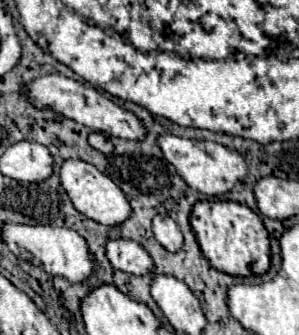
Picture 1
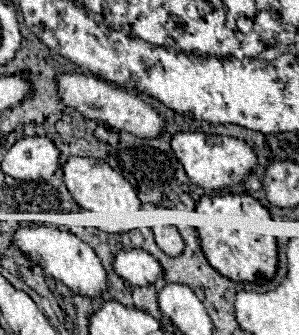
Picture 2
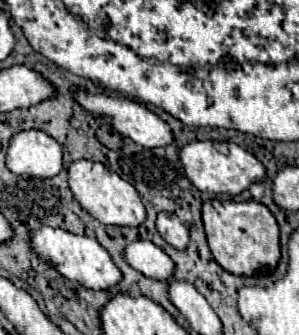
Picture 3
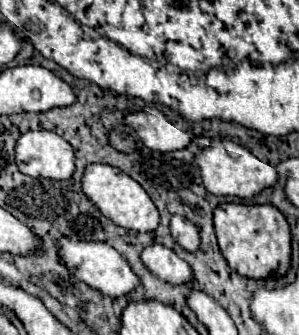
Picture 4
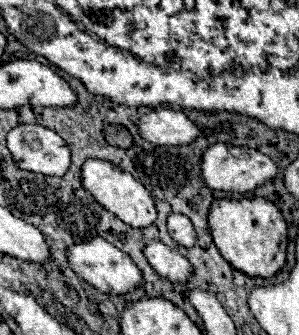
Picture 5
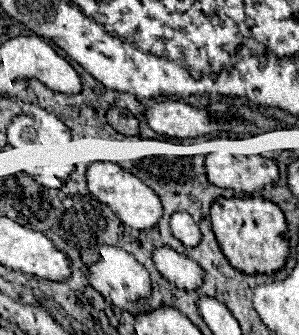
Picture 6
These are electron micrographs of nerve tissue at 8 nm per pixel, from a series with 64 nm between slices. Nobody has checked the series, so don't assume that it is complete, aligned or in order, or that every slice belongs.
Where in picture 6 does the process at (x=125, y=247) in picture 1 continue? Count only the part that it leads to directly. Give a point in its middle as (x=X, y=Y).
(x=181, y=271)

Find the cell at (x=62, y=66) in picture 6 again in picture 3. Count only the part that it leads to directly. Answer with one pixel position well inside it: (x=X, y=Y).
(x=19, y=87)

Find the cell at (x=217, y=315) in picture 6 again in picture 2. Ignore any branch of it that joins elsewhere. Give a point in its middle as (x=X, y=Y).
(x=178, y=304)

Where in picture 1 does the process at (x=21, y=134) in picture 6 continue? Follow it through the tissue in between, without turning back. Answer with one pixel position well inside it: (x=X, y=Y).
(x=27, y=161)

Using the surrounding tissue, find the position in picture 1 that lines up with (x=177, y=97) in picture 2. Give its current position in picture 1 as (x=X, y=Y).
(x=172, y=104)

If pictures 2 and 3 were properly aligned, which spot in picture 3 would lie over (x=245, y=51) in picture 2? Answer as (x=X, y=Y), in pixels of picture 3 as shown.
(x=245, y=52)

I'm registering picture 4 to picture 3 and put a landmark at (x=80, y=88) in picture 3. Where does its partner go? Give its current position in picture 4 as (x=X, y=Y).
(x=88, y=92)

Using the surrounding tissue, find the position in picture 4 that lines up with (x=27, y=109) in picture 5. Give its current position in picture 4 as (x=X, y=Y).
(x=36, y=113)

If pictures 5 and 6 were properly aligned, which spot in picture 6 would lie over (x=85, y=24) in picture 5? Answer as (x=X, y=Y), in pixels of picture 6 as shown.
(x=81, y=6)

